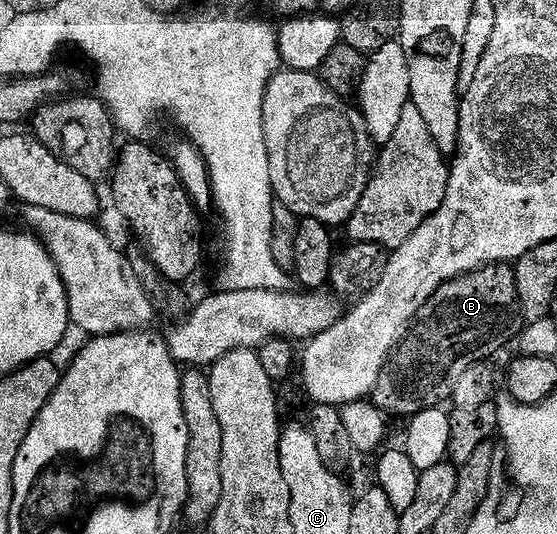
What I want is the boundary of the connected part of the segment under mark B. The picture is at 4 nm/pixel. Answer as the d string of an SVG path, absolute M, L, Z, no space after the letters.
M493 263L490 267L482 267L470 271L468 275L457 277L441 285L441 289L437 289L437 293L433 293L429 301L425 301L415 322L399 340L399 346L392 351L390 359L384 365L377 385L371 390L370 402L391 417L402 411L409 411L414 416L423 410L438 408L450 400L461 373L465 373L471 363L488 362L492 358L490 355L497 354L510 339L512 342L513 337L518 336L524 326L519 313L514 266Z

